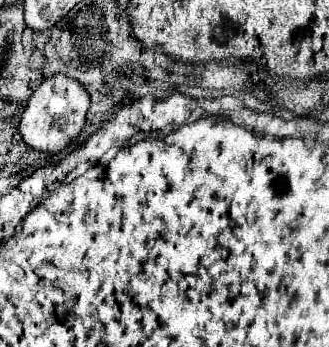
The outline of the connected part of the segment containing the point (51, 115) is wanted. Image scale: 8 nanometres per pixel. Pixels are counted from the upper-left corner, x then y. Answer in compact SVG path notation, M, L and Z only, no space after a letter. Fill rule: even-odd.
M63 73L51 75L33 91L31 99L27 101L19 131L25 143L31 145L33 149L49 151L49 153L61 151L81 133L89 105L91 105L91 97L77 79L67 77Z

